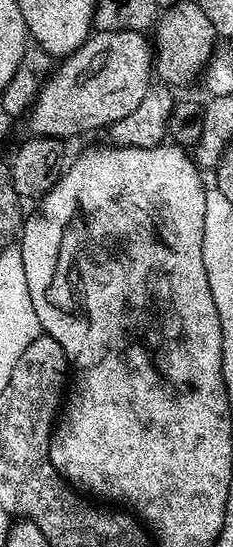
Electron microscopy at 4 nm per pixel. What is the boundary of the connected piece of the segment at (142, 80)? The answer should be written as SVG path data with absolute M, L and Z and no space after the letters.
M96 30L85 42L68 55L52 70L44 81L39 96L32 103L27 115L28 134L37 138L58 138L68 140L71 134L88 134L91 130L111 128L122 116L130 116L138 104L142 104L142 96L154 82L154 46L148 42L139 30L123 30L122 32L106 32Z

